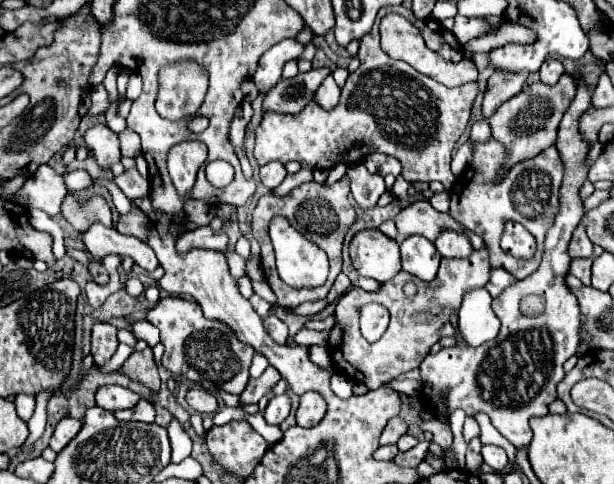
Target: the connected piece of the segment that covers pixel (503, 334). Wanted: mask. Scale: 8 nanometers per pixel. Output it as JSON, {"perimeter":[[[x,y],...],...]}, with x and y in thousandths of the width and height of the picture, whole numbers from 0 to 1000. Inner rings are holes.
{"perimeter":[[[943,155],[933,159],[940,167],[940,192],[923,233],[917,238],[904,291],[920,345],[910,395],[910,440],[901,469],[888,486],[888,514],[878,556],[868,568],[829,589],[822,601],[816,601],[816,610],[803,618],[803,643],[816,659],[816,684],[809,700],[780,717],[767,717],[743,686],[744,717],[721,717],[715,729],[692,738],[686,762],[689,820],[692,833],[699,829],[699,845],[708,849],[712,829],[718,829],[718,808],[728,804],[731,849],[751,841],[761,857],[774,857],[780,849],[793,853],[803,882],[842,928],[865,915],[862,866],[894,853],[894,837],[907,824],[907,791],[920,775],[917,750],[936,733],[943,713],[943,626],[927,593],[920,593],[920,572],[927,568],[930,543],[923,506],[936,469],[953,444],[943,390],[950,386],[959,357],[956,320],[963,295],[946,279],[943,246],[963,221],[963,192]],[[858,610],[878,610],[888,618],[888,638],[871,655],[855,655],[845,643],[845,626]],[[881,717],[901,717],[907,725],[888,725],[888,733],[881,733]]]}

